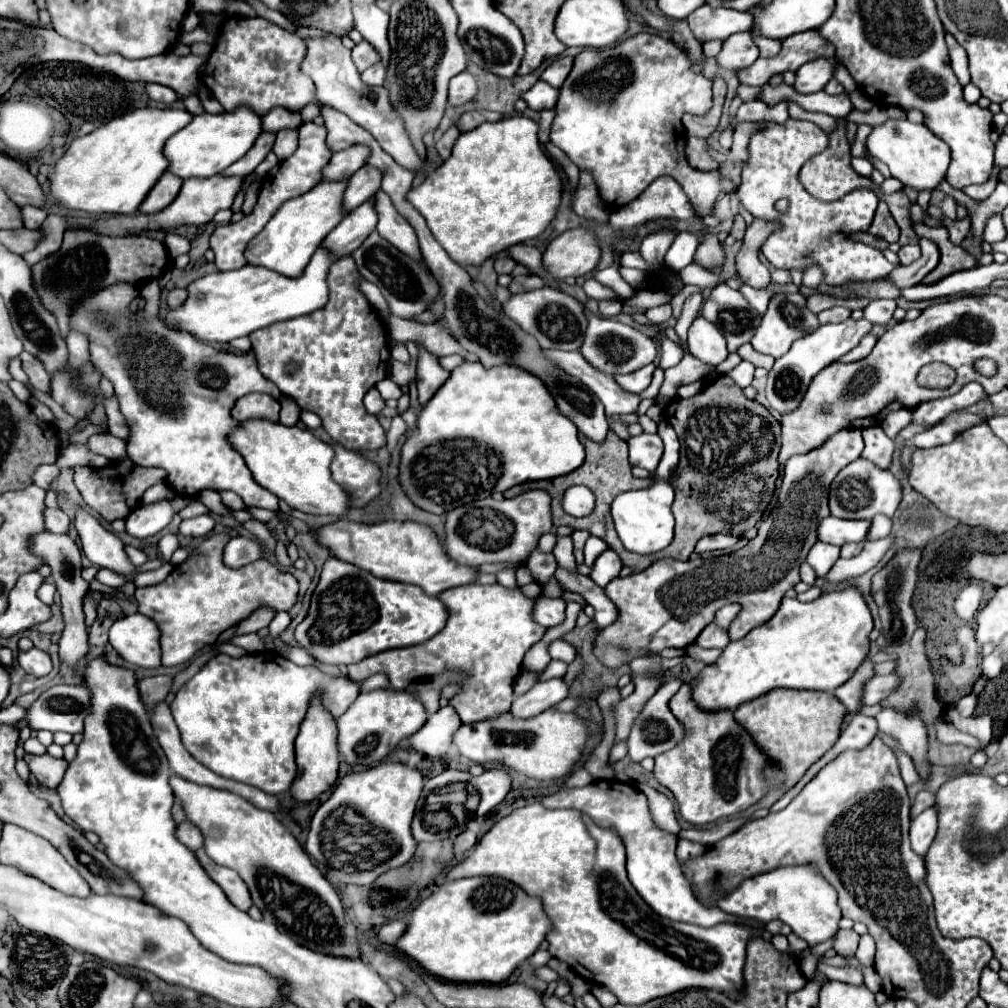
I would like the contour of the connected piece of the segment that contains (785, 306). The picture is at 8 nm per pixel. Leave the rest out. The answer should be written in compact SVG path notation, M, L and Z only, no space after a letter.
M777 293L771 303L769 303L769 309L767 313L763 315L763 321L761 321L761 327L755 331L755 337L751 341L751 345L759 351L759 353L765 353L765 355L771 355L771 357L781 357L789 351L789 347L793 345L793 341L801 339L803 335L807 333L813 333L815 329L819 327L819 321L817 321L817 315L813 311L807 309L805 305L805 297L801 293L789 293L789 295L781 295Z

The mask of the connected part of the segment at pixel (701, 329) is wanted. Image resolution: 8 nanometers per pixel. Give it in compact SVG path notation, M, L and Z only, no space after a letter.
M697 317L693 321L693 325L689 327L687 345L689 345L691 355L695 355L697 359L701 359L703 363L707 363L711 367L717 367L729 355L725 337L721 335L721 331L703 317Z

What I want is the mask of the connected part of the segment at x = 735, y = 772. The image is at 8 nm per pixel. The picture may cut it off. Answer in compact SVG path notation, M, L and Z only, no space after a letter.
M689 683L677 691L669 705L673 715L685 725L687 735L673 751L655 757L653 775L679 799L679 815L687 823L701 827L719 817L741 813L761 801L781 781L781 767L735 721L733 711L703 711L693 701Z

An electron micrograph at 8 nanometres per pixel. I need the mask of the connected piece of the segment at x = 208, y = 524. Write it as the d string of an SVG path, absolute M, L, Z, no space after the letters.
M199 515L199 517L193 517L193 519L181 521L179 533L189 535L189 537L205 537L213 531L213 527L215 527L215 521L213 521L211 515Z

